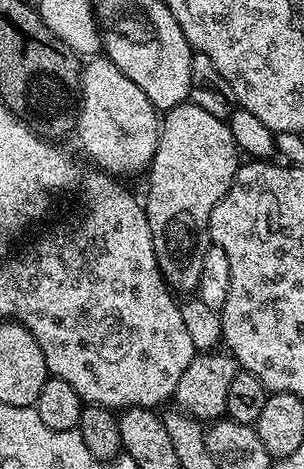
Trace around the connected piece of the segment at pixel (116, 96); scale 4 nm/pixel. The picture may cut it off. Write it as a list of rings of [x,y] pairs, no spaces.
[[[96,56],[85,61],[82,66],[82,77],[80,80],[80,100],[76,116],[75,137],[80,137],[80,146],[97,162],[101,171],[109,175],[114,174],[136,174],[152,165],[152,157],[158,148],[160,139],[160,124],[162,118],[155,104],[106,56]]]

